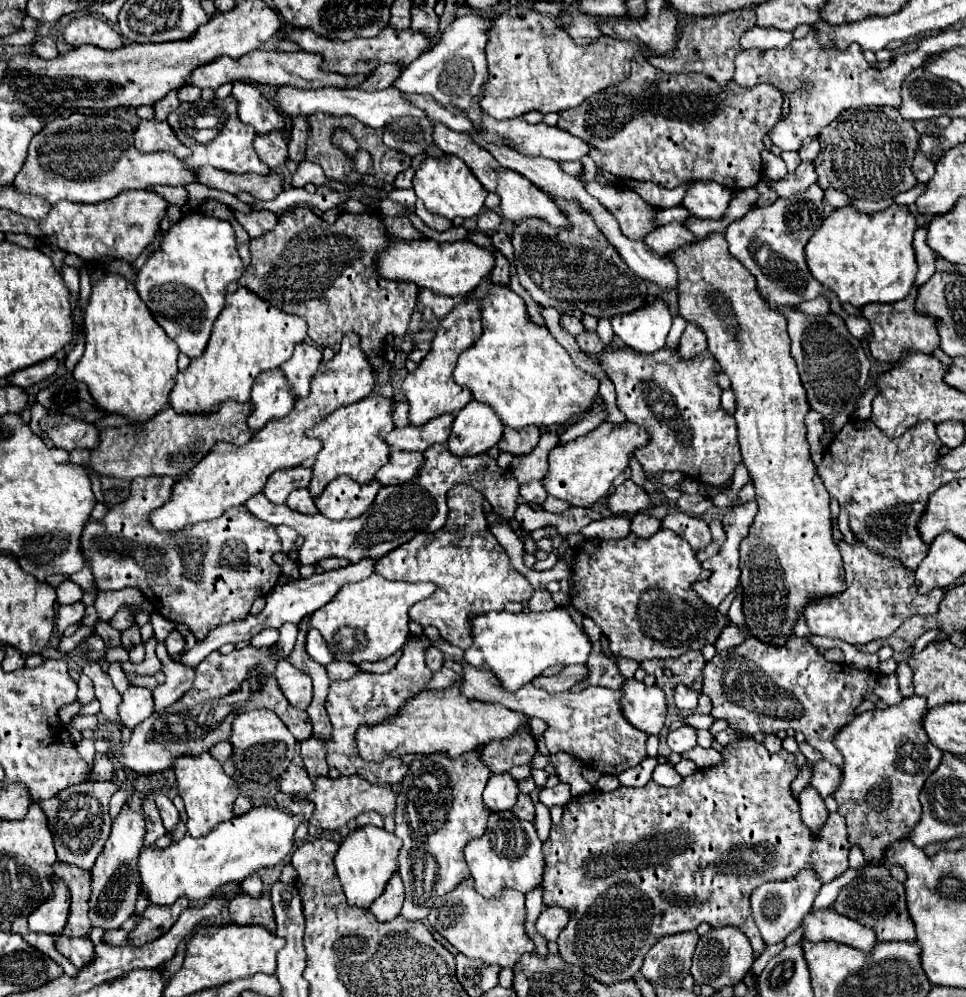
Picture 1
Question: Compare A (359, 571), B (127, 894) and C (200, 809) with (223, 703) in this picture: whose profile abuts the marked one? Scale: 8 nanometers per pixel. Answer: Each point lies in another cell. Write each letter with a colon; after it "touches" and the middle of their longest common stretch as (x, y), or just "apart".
A: touches (204, 657)
B: touches (146, 773)
C: touches (189, 757)

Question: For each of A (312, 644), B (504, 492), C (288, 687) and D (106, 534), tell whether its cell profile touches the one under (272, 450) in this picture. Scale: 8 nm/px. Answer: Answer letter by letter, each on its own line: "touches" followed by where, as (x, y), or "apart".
A: apart
B: touches (252, 495)
C: apart
D: touches (189, 524)

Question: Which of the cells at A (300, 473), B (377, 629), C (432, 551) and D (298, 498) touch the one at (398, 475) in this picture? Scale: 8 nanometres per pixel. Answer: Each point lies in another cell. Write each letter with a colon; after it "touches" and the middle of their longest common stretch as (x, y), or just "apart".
A: apart
B: apart
C: apart
D: apart

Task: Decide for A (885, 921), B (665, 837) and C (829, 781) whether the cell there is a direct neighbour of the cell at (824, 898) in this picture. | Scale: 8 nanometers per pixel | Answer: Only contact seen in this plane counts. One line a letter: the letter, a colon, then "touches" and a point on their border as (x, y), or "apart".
A: touches (847, 884)
B: touches (837, 877)
C: apart

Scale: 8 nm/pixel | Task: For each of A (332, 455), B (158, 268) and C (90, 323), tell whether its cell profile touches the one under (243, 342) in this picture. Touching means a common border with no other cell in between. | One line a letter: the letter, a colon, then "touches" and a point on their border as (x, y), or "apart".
A: apart
B: touches (212, 328)
C: touches (172, 387)

